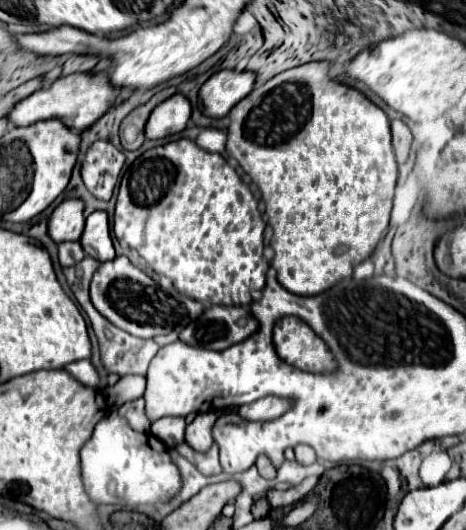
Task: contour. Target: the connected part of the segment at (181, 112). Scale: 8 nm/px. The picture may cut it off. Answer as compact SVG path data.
M177 93L153 109L149 123L145 125L147 139L163 139L169 135L177 135L187 127L189 119L191 103L185 95Z

